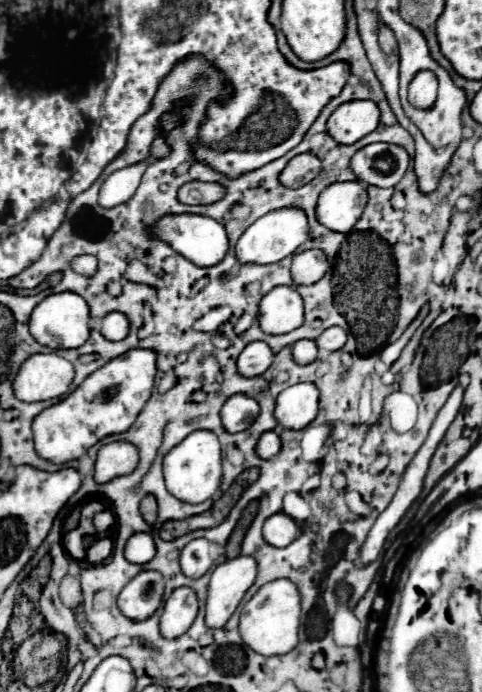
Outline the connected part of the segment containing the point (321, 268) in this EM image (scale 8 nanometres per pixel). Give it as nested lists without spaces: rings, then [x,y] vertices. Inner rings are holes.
[[[310,249],[294,255],[290,271],[294,285],[312,285],[324,277],[326,269],[328,269],[326,255],[320,249]]]

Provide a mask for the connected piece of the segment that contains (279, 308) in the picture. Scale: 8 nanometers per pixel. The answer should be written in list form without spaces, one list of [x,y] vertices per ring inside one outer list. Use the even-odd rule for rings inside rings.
[[[274,287],[264,295],[258,309],[258,323],[268,335],[290,333],[300,327],[304,323],[304,309],[296,287]]]

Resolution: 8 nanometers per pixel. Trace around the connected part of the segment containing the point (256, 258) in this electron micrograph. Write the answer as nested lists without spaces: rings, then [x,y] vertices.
[[[284,207],[278,211],[270,211],[258,221],[254,221],[244,235],[236,243],[236,259],[246,265],[246,263],[276,263],[288,255],[292,255],[304,241],[308,239],[308,221],[304,211],[296,207]]]

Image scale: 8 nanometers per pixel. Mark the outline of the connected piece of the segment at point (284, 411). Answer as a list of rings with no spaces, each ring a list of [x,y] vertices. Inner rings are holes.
[[[298,383],[276,397],[274,417],[282,429],[304,429],[318,413],[318,389],[314,383]]]

